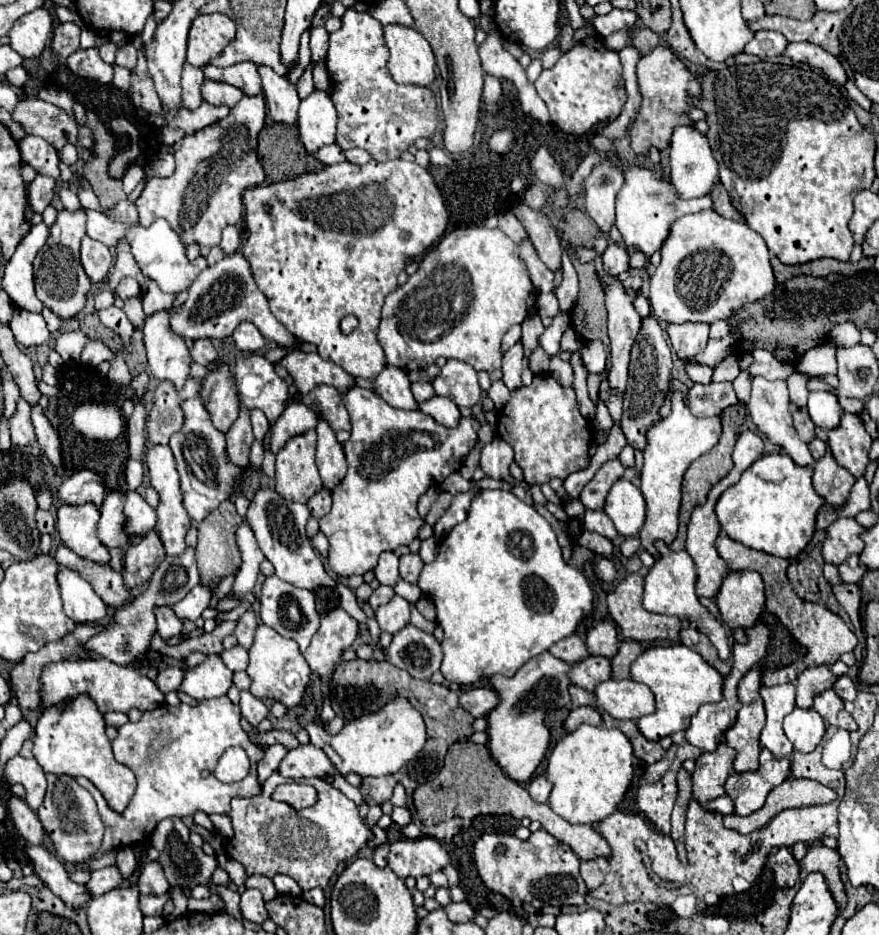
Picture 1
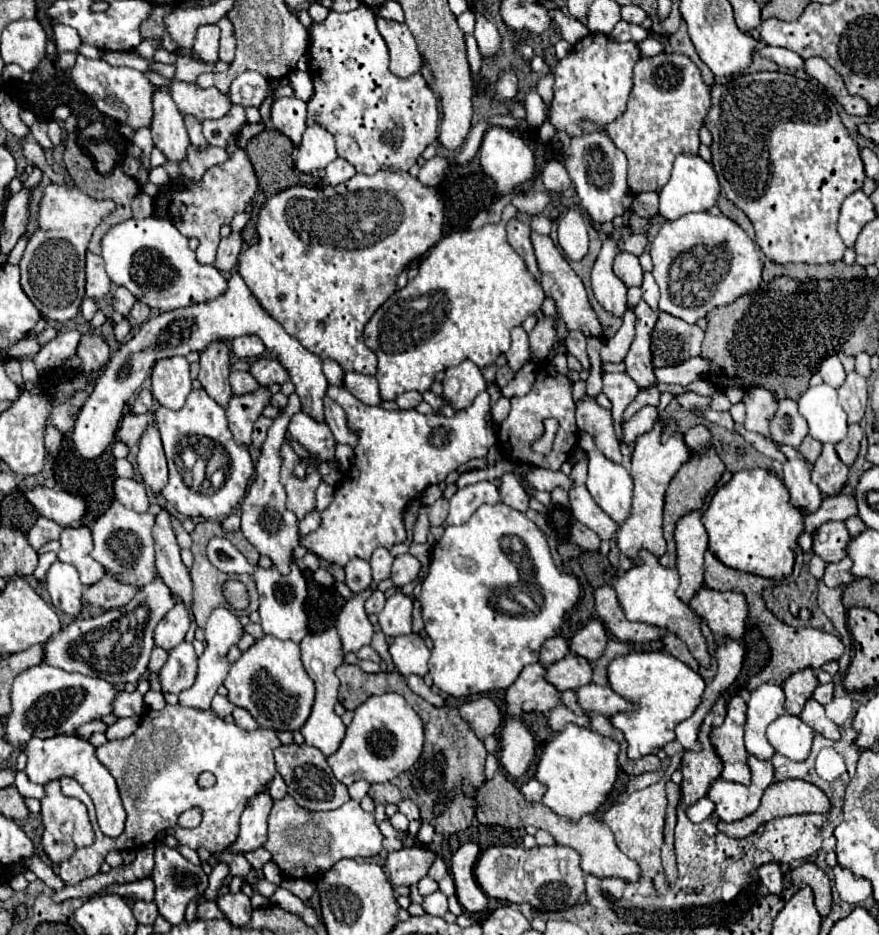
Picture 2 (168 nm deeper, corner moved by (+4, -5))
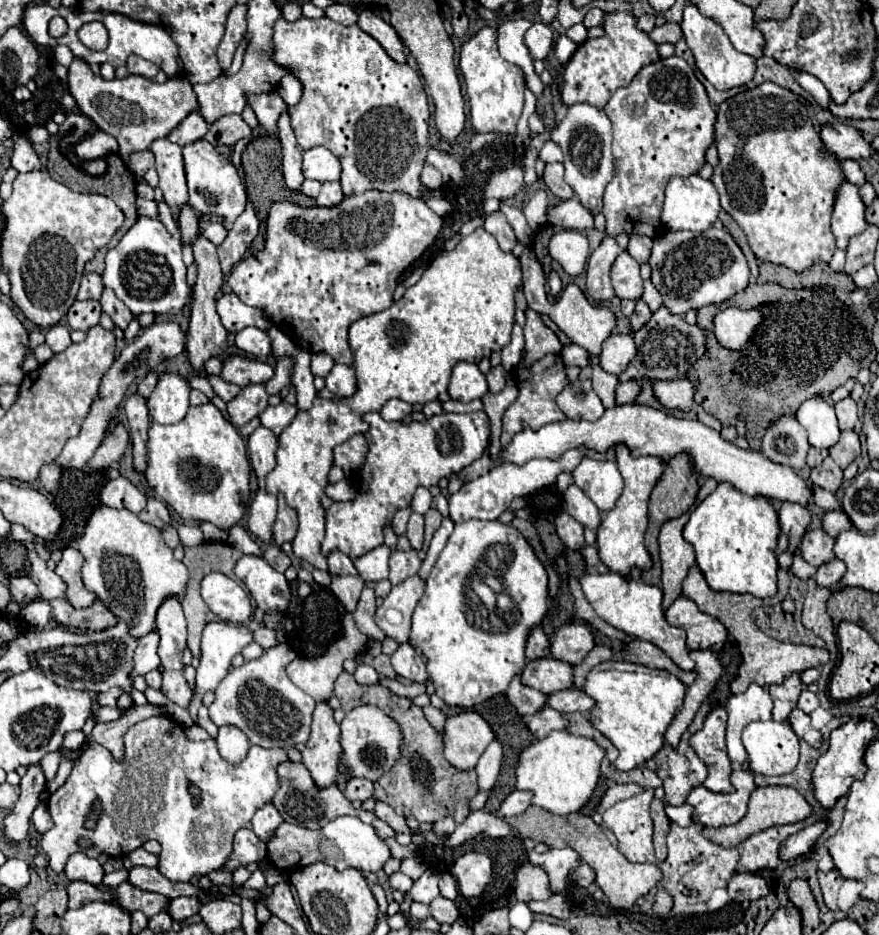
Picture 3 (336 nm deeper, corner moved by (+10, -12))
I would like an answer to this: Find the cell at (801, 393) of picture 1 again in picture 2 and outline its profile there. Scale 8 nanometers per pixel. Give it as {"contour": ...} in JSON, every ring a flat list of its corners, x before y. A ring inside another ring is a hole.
{"contour":[[793,400,779,402,779,408,769,424,769,434,775,444,799,448,803,438,809,434,809,426,807,420,799,414,797,402]]}

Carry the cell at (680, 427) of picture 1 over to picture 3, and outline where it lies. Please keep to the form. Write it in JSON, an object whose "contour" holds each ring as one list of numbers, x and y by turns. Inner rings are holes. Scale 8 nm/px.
{"contour":[[615,445,617,453,617,465,625,479,623,495,619,497,615,509,603,515,603,521,597,529,597,549,601,561,615,573,627,575,633,567,649,569,653,565,651,555,645,547,645,531,647,531,647,505,649,495,653,487,659,483,659,477,663,475,665,461,659,461,659,457,633,457,631,449,627,445]]}

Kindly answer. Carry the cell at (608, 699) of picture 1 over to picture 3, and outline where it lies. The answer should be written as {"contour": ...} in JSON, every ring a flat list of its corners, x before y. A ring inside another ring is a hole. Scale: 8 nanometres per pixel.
{"contour":[[565,689,549,695,547,705,561,713,587,713,595,707,595,701,591,701,591,697,587,697,587,693,583,693,581,689]]}

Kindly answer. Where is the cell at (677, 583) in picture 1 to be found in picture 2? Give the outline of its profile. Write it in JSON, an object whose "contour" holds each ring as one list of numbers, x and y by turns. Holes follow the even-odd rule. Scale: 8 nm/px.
{"contour":[[641,550,641,564,633,566,629,572,625,572,623,576,615,576,611,586,617,594,619,606,625,612,625,618,629,622,645,622,657,628,665,628,669,632,673,632,679,640,685,642,685,646,689,648,689,652,695,656,695,660,701,666,709,666,709,652,707,652,707,644,705,638,701,634,701,622,697,618,697,614,675,596,675,590,679,586,679,578,677,578,677,570,675,568,663,568,657,558,653,554,649,554,647,550]]}

